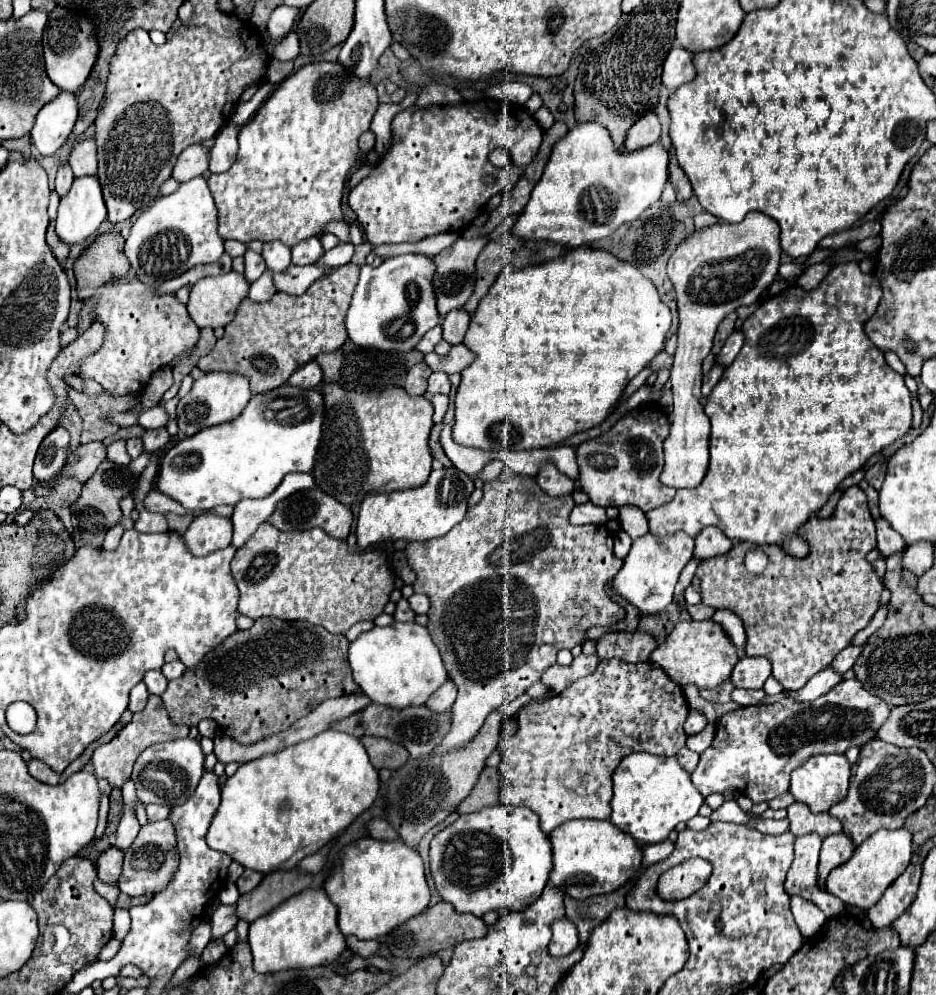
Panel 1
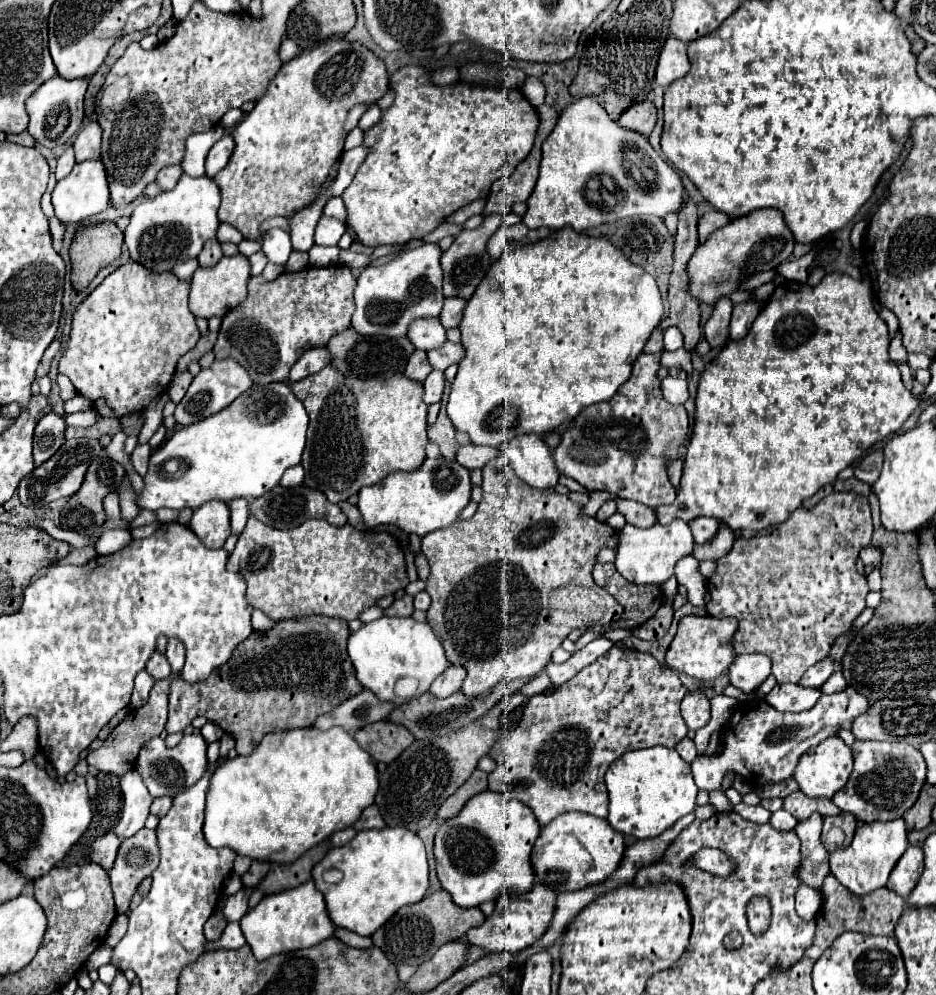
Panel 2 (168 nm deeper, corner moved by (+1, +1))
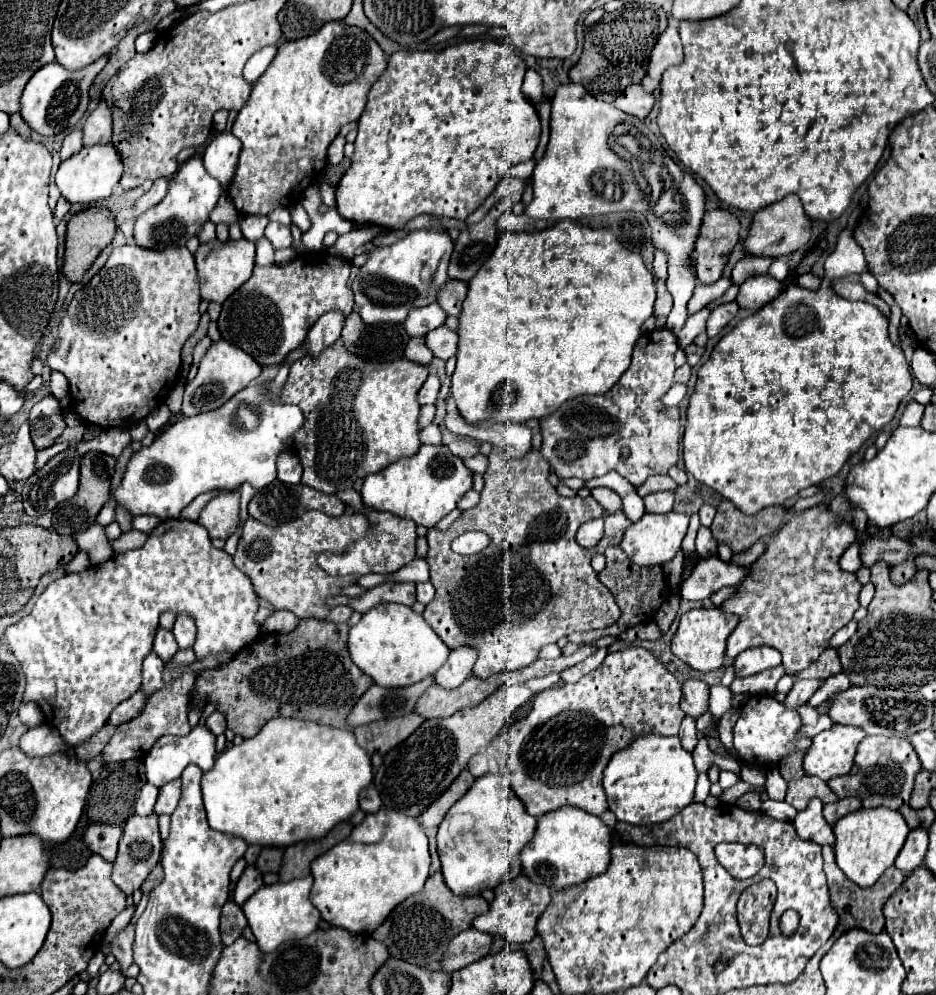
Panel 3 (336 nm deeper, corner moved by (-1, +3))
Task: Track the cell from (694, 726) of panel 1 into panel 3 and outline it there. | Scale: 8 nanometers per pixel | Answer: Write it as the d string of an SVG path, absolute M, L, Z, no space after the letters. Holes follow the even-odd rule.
M702 680L684 682L682 694L684 696L680 700L680 708L686 716L692 716L696 720L704 712L708 712L708 686Z

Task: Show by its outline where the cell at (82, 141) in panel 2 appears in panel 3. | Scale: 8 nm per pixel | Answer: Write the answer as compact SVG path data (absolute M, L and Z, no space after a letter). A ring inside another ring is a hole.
M100 102L98 108L84 122L84 146L108 144L112 136L112 116L106 102Z

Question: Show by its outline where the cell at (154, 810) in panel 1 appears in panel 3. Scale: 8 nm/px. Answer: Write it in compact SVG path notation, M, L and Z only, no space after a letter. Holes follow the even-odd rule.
M180 780L168 782L166 786L160 788L154 812L156 814L172 814L174 808L178 806L178 800L180 800Z

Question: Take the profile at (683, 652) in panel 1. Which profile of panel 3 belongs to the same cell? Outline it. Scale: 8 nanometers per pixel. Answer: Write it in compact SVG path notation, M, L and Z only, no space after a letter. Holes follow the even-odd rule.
M694 608L680 616L678 632L672 640L672 654L686 662L690 668L700 672L718 670L726 658L726 638L736 628L738 618L734 614L724 614L720 608Z

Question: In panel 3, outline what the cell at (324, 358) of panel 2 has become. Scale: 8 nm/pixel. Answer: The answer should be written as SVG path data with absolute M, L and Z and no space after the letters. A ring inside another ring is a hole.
M328 312L328 314L320 316L320 320L308 332L306 354L314 356L314 358L320 356L328 346L332 346L340 338L342 326L344 326L344 316L340 312Z

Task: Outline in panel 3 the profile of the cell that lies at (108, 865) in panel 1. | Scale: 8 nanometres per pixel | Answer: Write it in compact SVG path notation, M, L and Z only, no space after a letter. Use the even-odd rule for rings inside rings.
M92 824L84 834L86 846L94 854L102 856L106 862L114 862L120 838L122 838L122 828L110 824Z

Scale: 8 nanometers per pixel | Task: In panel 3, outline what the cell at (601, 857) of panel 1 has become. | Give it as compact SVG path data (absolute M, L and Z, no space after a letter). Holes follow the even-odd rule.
M560 808L538 818L536 834L520 852L520 860L524 874L532 882L560 890L572 884L582 884L582 880L590 880L592 876L604 874L610 864L612 844L612 828L606 826L598 816L592 816L578 808Z

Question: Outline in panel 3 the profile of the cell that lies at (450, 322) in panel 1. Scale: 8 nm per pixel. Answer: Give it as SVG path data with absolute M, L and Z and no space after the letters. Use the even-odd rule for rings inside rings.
M448 280L446 286L442 288L442 292L438 294L438 304L440 308L448 314L448 316L460 316L462 312L462 302L466 298L466 284L458 282L458 280Z

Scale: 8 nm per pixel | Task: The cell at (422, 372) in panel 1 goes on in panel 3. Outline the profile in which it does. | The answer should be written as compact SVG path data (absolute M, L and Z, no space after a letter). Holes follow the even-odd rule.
M410 338L404 354L406 354L408 360L412 360L416 364L422 364L422 366L428 366L434 360L434 354L426 346L426 340L424 338Z

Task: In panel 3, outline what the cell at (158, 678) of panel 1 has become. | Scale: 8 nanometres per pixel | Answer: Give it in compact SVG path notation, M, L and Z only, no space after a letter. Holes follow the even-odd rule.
M158 628L156 640L154 640L154 652L160 656L160 660L162 660L162 662L172 660L172 656L178 652L178 646L176 646L176 642L174 642L172 632Z

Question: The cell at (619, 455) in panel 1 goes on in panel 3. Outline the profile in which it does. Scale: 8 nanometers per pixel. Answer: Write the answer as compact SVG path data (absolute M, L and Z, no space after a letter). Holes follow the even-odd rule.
M654 330L650 334L640 336L636 342L632 364L626 370L626 374L620 378L620 382L604 396L580 396L566 404L562 404L554 414L544 416L540 420L540 432L542 432L542 454L552 466L552 470L558 474L558 478L580 478L580 480L592 480L598 476L604 476L608 472L618 472L624 476L634 488L642 486L650 476L656 474L668 474L672 466L678 464L678 442L682 434L680 426L680 408L666 408L662 404L662 396L670 390L674 384L674 352L676 336L668 330Z

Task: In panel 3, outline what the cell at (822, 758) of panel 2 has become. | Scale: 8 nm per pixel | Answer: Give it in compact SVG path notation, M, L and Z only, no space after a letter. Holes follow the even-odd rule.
M836 724L812 738L812 748L804 756L804 772L824 782L846 776L854 764L856 748L864 738L864 730Z

